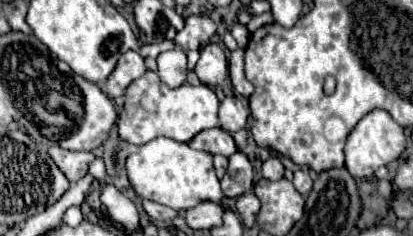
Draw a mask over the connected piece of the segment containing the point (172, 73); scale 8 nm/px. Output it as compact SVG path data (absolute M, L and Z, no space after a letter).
M180 48L158 54L158 76L170 88L178 88L186 82L186 52Z

